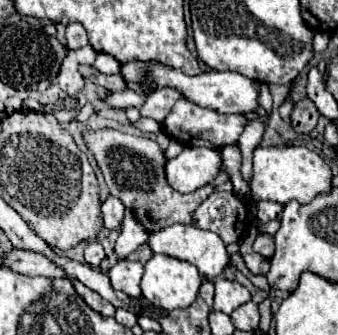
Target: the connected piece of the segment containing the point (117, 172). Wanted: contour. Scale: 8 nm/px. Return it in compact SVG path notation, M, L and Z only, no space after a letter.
M88 129L82 133L82 139L90 153L96 157L98 167L102 169L102 175L110 189L110 195L118 197L124 203L124 207L128 207L134 213L134 217L146 227L148 233L156 233L174 223L192 225L192 213L204 199L208 199L214 193L212 185L204 185L188 195L174 191L166 181L166 153L156 141L148 137L126 135L114 129Z

